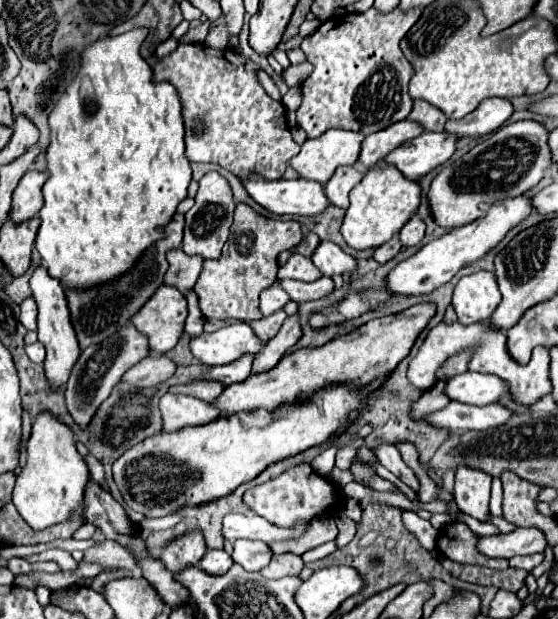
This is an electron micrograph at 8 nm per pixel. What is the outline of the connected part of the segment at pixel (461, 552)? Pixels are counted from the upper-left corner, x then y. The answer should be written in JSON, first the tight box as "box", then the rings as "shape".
{"box":[436,521,508,569],"shape":[[[454,521],[452,525],[446,525],[438,531],[436,539],[436,551],[442,551],[440,555],[458,561],[458,563],[472,563],[472,565],[482,565],[490,569],[506,569],[508,559],[492,559],[492,557],[482,557],[478,553],[478,533],[474,533],[466,523]]]}

